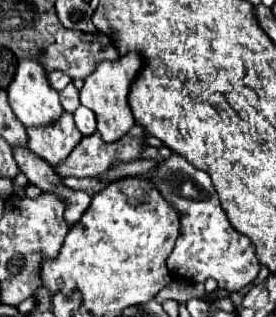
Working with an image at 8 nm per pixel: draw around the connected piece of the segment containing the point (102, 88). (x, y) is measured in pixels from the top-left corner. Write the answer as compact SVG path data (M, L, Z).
M129 52L115 62L103 62L99 68L95 68L95 72L91 76L87 76L87 80L81 88L81 104L95 112L97 130L101 132L105 142L117 142L119 138L129 134L129 130L135 126L133 112L127 104L127 94L129 94L129 86L135 80L141 64L143 64L143 60L135 52Z

